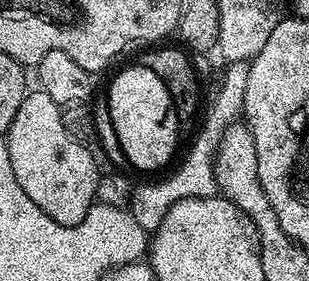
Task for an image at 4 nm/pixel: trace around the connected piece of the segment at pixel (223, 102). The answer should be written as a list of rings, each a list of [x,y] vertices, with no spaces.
[[[247,62],[228,63],[225,66],[224,84],[221,85],[220,92],[217,93],[216,100],[213,101],[212,108],[208,111],[208,120],[205,121],[202,131],[195,139],[190,153],[182,165],[165,181],[152,184],[144,183],[131,190],[128,210],[144,231],[149,233],[156,231],[158,225],[161,224],[162,217],[178,201],[217,194],[215,172],[217,145],[219,145],[229,123],[233,122],[244,110],[248,66]]]

